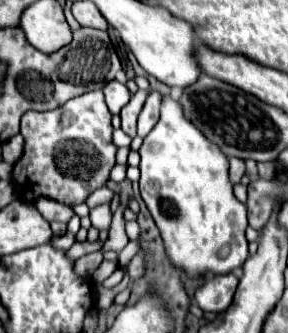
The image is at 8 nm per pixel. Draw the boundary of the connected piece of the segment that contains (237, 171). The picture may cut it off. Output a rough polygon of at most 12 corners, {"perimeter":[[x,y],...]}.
{"perimeter":[[229,158],[229,180],[239,184],[245,174],[243,160]]}

